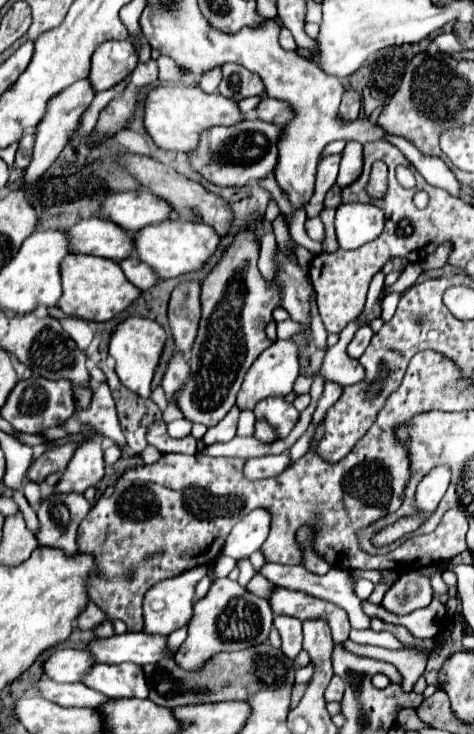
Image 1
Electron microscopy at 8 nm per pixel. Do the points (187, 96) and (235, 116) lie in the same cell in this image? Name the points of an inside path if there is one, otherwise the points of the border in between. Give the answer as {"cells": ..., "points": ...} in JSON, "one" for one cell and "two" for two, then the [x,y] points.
{"cells":"one","points":[[212,103]]}

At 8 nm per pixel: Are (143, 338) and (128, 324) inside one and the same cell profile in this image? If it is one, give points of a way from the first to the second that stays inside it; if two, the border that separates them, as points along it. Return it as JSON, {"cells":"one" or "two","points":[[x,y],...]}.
{"cells":"one","points":[[134,336]]}

